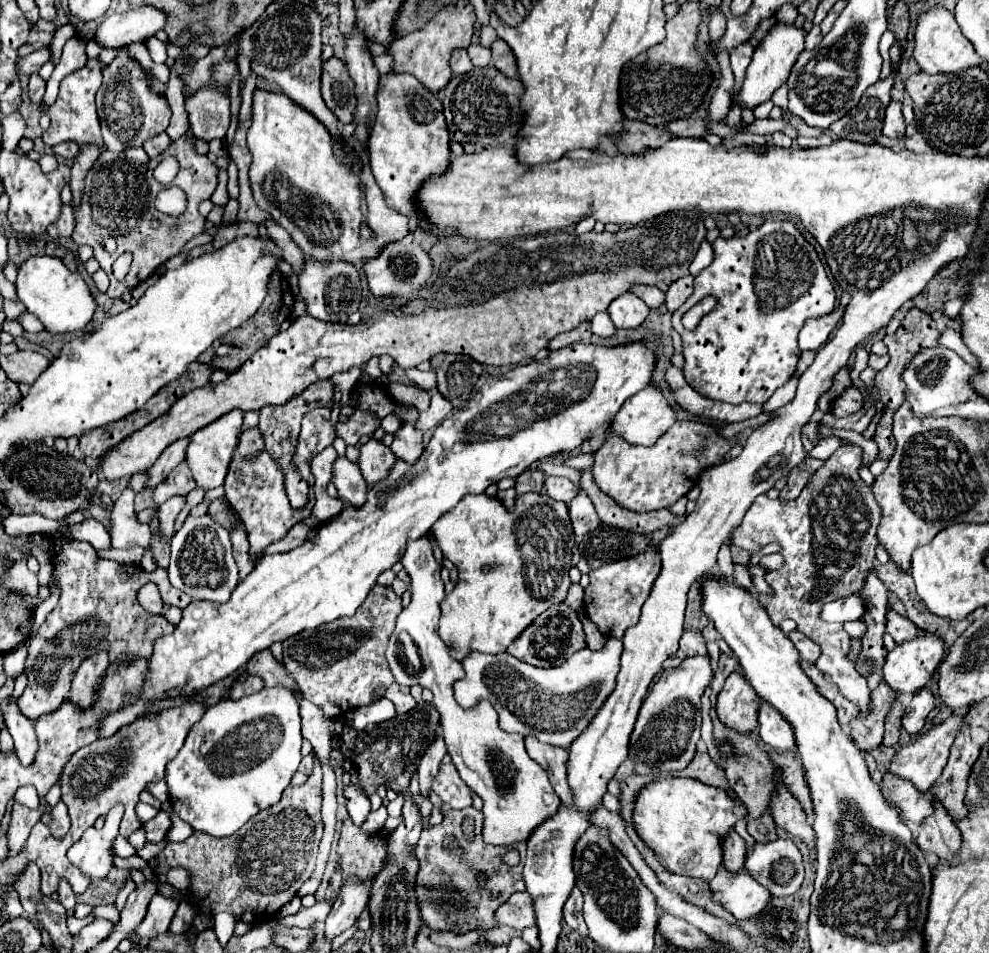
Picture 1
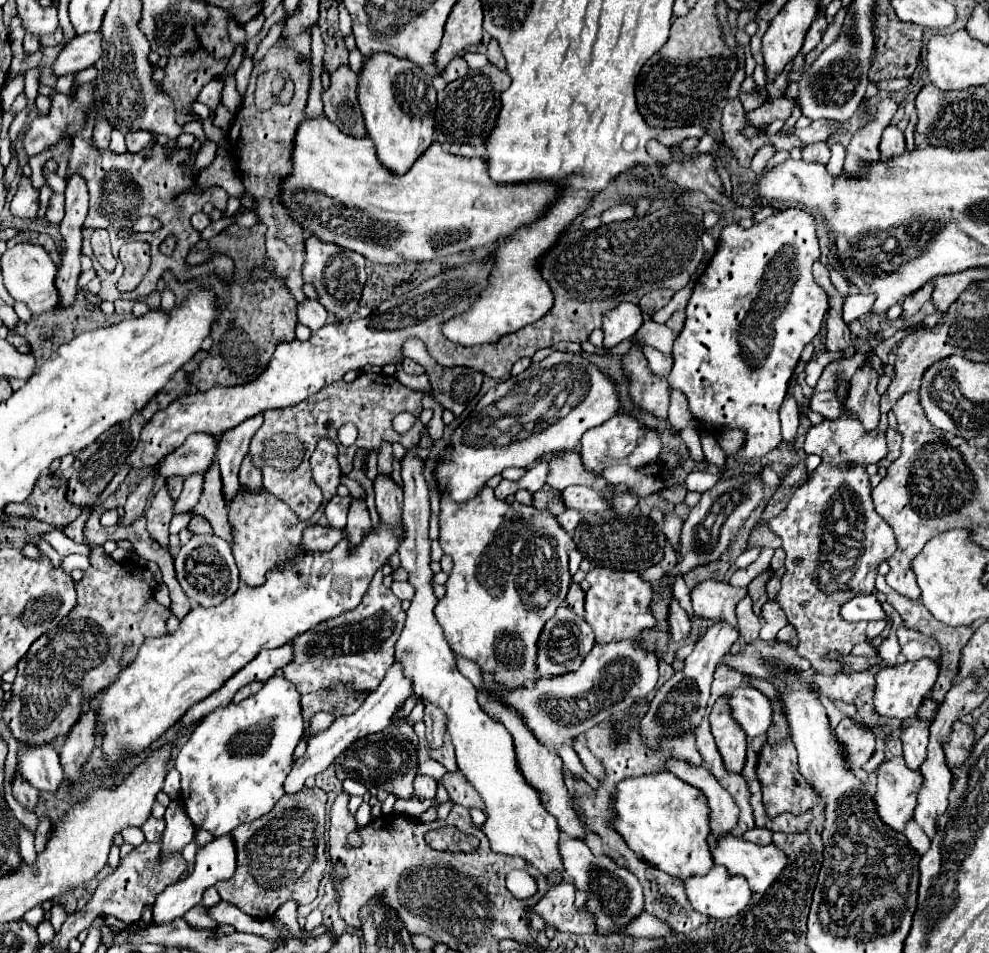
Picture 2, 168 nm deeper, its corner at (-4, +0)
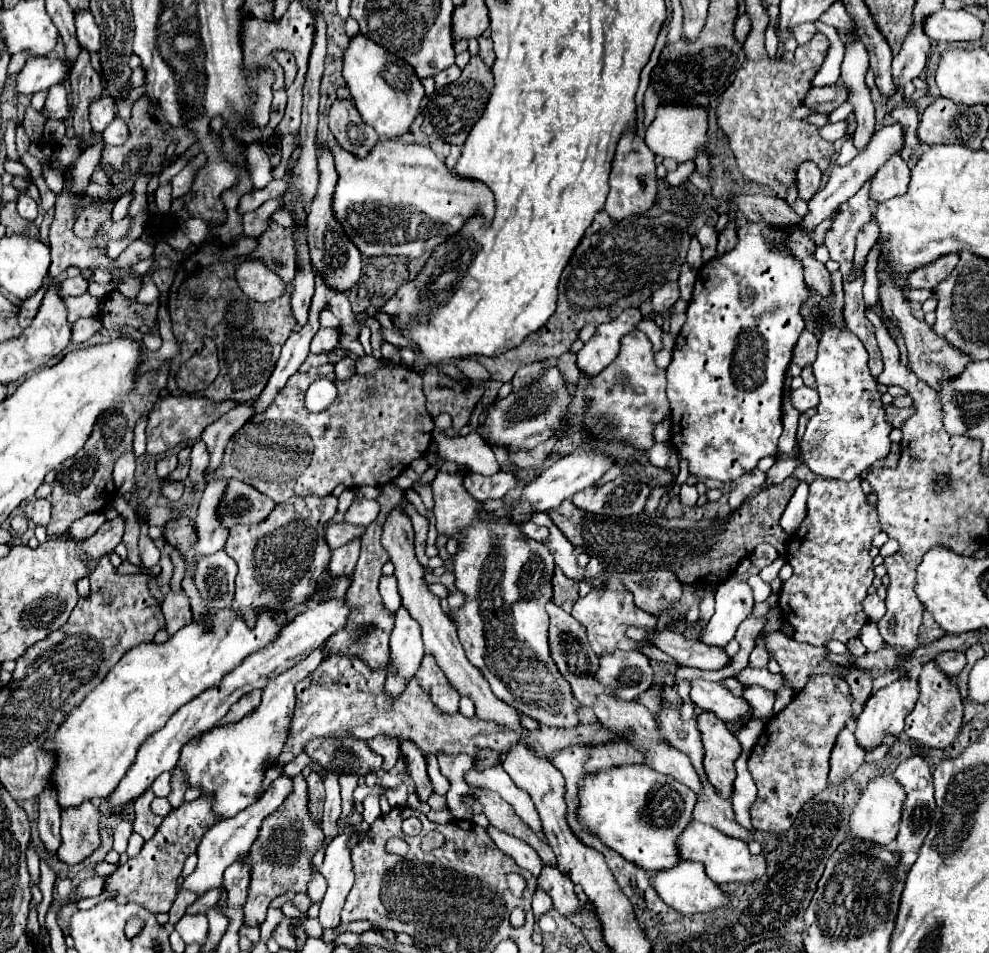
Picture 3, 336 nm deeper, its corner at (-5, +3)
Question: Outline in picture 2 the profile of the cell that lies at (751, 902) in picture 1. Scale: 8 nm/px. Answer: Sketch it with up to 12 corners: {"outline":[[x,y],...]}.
{"outline":[[721,865],[683,881],[691,907],[737,916],[751,899]]}

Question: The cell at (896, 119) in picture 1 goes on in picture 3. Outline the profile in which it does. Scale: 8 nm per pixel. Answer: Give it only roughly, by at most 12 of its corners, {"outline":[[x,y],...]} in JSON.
{"outline":[[892,154],[874,174],[870,198],[882,202],[908,190],[910,168]]}

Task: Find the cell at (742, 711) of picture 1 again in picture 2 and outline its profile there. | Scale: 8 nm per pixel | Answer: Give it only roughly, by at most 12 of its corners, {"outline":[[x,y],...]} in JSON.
{"outline":[[719,697],[709,715],[711,733],[729,773],[741,773],[747,739]]}

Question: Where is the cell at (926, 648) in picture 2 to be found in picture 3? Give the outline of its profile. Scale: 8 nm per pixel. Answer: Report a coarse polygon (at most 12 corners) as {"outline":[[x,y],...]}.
{"outline":[[940,652],[932,662],[950,678],[958,676],[966,658],[962,652]]}

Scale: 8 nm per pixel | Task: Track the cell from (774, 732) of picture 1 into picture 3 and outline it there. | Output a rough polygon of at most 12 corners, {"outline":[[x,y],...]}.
{"outline":[[692,680],[690,698],[726,724],[750,712],[744,696],[718,682]]}

